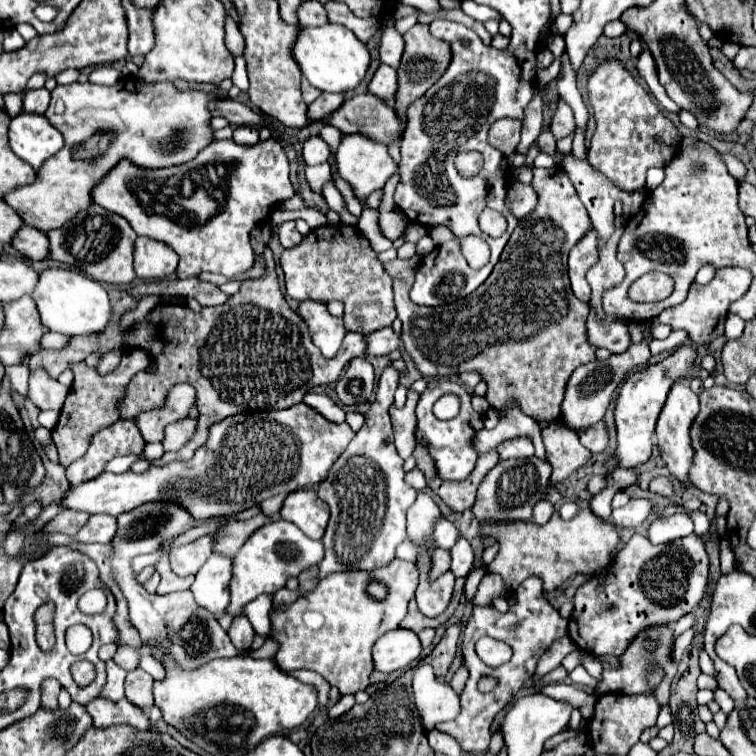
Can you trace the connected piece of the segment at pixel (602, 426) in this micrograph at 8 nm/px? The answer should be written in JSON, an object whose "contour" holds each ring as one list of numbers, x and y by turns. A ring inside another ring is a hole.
{"contour":[[598,421,592,427,588,427,586,431,580,433,580,441,584,447,592,449,592,451,604,451,608,445,608,431,606,431,606,423]]}

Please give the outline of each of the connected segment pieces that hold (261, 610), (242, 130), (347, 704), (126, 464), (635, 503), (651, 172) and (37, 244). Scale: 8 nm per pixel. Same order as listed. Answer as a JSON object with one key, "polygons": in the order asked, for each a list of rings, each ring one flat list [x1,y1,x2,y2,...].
{"polygons":[[[261,595,254,601,248,603,248,613,246,617,252,624,256,633,269,637,272,627,269,613,272,608,272,595]],[[236,127,232,139,240,145,256,145,258,143,258,127]],[[342,695,342,697,330,707,328,717,330,717,330,719,336,719,336,717,340,717,342,713,346,713,346,711,352,709,352,707,354,707,354,695]],[[142,453,138,455,134,454,116,457,106,464,105,472,113,472,115,474,121,474,126,471,129,471,133,463,141,457,143,457]],[[632,499,628,505,612,511,612,521,616,523,616,527,638,529,652,515,654,515,654,505,648,499]],[[650,168,647,171,646,188,649,191,656,189,656,185,660,185,660,181,664,179,663,168]],[[30,225,20,229,20,235,14,237,12,245,22,255,26,255,28,259,34,259,34,261,42,261,42,259,50,257,50,245,48,245,46,233,38,231,36,227,30,227]]]}

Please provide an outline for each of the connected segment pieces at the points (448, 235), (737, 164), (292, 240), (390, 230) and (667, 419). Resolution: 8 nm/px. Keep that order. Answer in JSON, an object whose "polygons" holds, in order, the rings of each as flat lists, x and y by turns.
{"polygons":[[[432,227,432,229,428,231,428,235,432,237,432,241,434,241,436,245,440,245,440,243,444,243,444,241,450,241,450,239,454,237,448,227]],[[721,155,721,157,726,163,726,167,732,177,734,177,737,181,743,181,743,178,747,173,745,165,732,155]],[[286,221,286,223,282,223,282,225,278,227,278,237,280,237,280,243,282,243,286,249,300,245,302,239,304,239,304,235,296,231,294,221]],[[398,173,386,183,386,187,384,187,384,199,380,201,380,207,378,207,382,235,386,239,390,239,390,241,396,241,404,233,404,229,408,225,408,217,404,217,404,213,400,209,396,209,396,203,392,199,396,183,398,183]],[[676,381,676,387,670,389,668,401,660,413,660,419,656,423,656,435,658,435,658,449,660,449,660,457,666,463,670,475,674,475,684,487,690,487,690,467,692,467,692,457,694,457,694,449,692,449,692,441,690,441,690,427,696,419,700,411,698,405,698,395,690,389,688,381]]]}

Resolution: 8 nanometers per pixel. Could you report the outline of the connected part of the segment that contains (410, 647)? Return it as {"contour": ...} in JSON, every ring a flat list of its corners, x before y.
{"contour":[[396,629,382,635,372,651,374,669,380,673,392,673,412,665,420,657,422,645,412,629]]}

